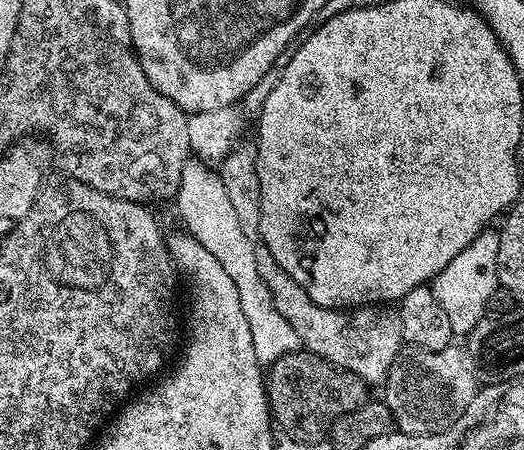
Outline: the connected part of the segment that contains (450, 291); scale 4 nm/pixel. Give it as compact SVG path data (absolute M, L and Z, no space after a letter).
M487 227L480 235L440 275L436 275L432 282L432 288L436 295L436 300L440 302L440 307L444 307L444 312L448 315L448 323L452 323L452 331L455 335L468 335L480 323L482 317L487 316L490 300L494 297L494 292L499 292L498 272L496 263L500 255L500 232L497 228Z

